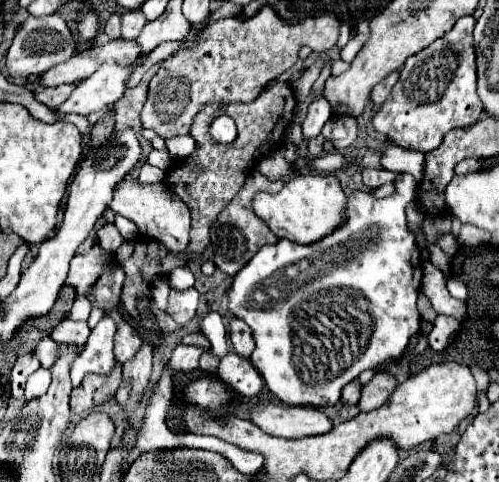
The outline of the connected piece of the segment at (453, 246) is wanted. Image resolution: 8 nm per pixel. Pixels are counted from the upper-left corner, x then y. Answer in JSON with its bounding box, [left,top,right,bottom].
[435,234,459,256]

